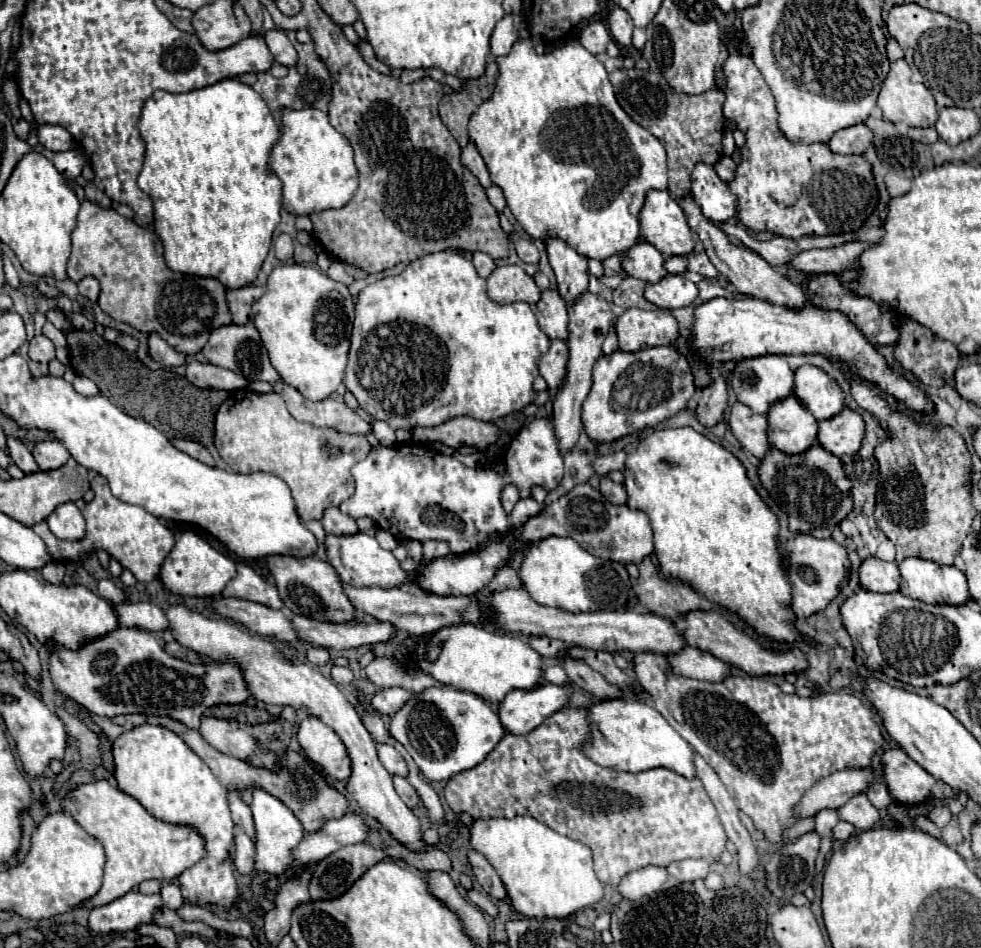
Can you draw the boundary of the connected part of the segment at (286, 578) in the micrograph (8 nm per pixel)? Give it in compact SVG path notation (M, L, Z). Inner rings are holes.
M271 555L267 557L267 567L277 581L279 595L285 607L297 615L329 621L329 623L351 623L355 621L355 607L343 591L343 583L329 561L321 561L317 557L295 559L287 555Z

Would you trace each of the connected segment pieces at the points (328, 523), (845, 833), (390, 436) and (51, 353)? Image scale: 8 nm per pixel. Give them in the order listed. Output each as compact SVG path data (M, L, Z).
M337 507L327 509L321 523L323 523L323 527L329 535L355 535L355 533L359 533L359 527L357 527L355 519L347 517Z
M839 821L835 825L835 839L839 839L839 841L847 841L853 833L855 833L855 827L847 821Z
M373 421L373 433L379 439L379 443L385 445L385 447L393 447L397 443L395 441L395 431L385 421Z
M35 335L29 341L29 357L37 363L49 363L51 359L55 359L55 347L51 339L47 339L45 335Z

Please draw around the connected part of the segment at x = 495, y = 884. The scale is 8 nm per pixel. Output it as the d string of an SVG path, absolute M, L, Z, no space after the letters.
M469 851L469 863L473 867L473 875L477 877L477 883L483 887L485 893L489 893L491 897L509 903L509 895L505 891L505 885L501 883L497 871L491 867L491 863L477 851Z

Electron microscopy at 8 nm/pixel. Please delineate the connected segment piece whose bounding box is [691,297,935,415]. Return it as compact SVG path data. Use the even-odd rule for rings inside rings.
M755 297L743 299L711 299L695 309L693 323L693 351L697 351L705 361L741 361L761 355L825 355L833 361L847 363L849 369L859 375L863 381L877 385L887 395L895 397L899 403L905 403L915 413L931 415L935 411L933 401L927 393L913 381L909 381L903 373L893 371L885 357L871 345L865 335L851 323L851 319L835 309L821 309L815 305L807 305L799 311L775 305Z

